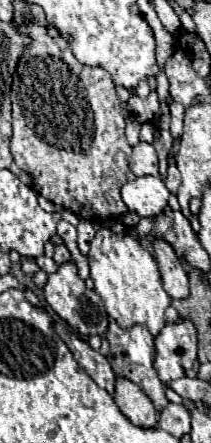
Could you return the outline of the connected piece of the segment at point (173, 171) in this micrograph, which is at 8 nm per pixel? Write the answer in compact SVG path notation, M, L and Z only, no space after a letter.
M169 156L169 176L167 176L165 184L167 184L169 192L173 192L173 194L177 194L177 190L179 190L179 186L181 186L179 170L177 170L177 166L173 166L173 156Z

